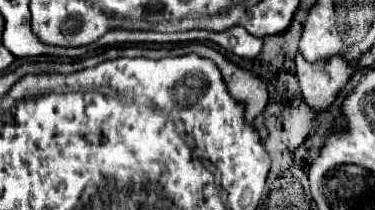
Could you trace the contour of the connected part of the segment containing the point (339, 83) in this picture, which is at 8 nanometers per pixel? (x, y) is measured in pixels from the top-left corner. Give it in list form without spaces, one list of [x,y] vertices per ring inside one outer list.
[[[300,53],[296,57],[296,67],[304,101],[316,113],[334,105],[338,93],[348,85],[354,69],[348,67],[344,59],[330,59],[328,63],[310,65]]]

